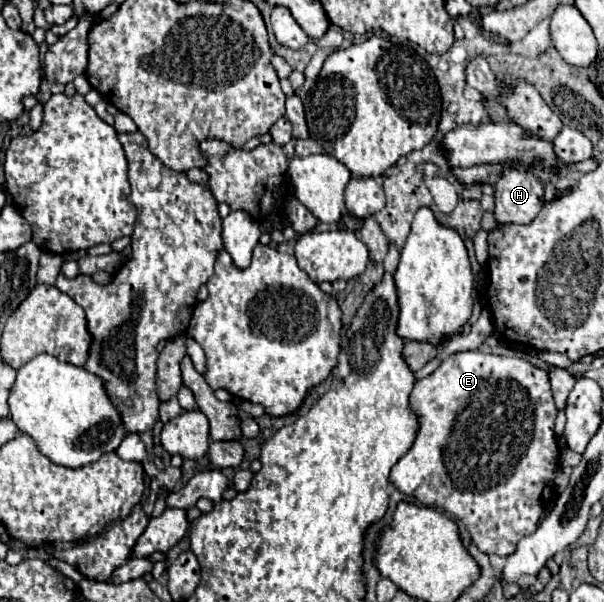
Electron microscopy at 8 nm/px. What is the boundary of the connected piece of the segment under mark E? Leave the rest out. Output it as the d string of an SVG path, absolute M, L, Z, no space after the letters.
M478 350L458 352L458 354L448 356L430 376L426 376L414 384L414 390L410 392L410 410L418 418L416 440L414 440L412 448L394 464L394 468L390 472L390 484L394 484L394 488L400 490L402 494L416 498L424 506L442 508L444 512L460 518L466 524L466 528L472 536L472 542L478 546L480 552L510 556L512 550L516 550L518 540L532 534L540 522L540 516L544 516L544 504L546 504L546 498L554 490L554 476L560 468L560 450L558 450L556 436L554 436L556 406L554 406L554 398L550 392L548 372L532 366L530 362L526 362L522 358L504 358L504 356L494 356L494 354L482 354Z

